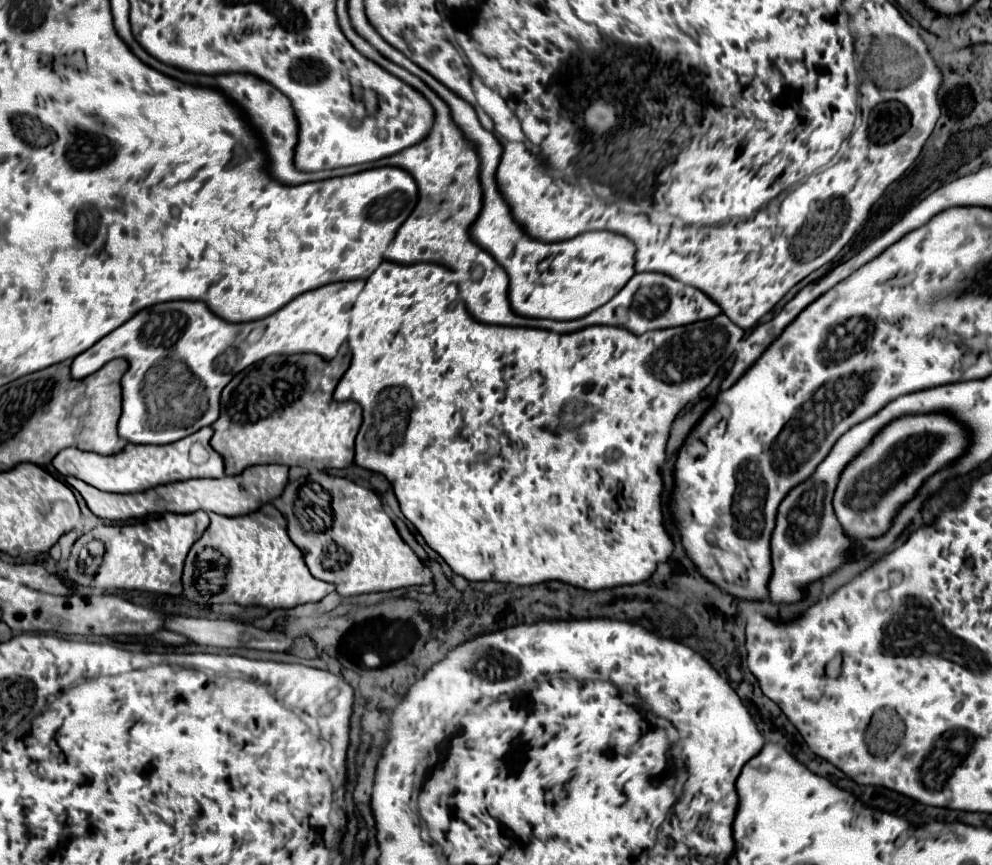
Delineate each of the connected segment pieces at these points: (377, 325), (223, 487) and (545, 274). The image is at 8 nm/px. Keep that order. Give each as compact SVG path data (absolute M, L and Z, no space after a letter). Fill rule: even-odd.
M382 261L380 267L364 281L364 291L359 292L352 307L352 323L348 333L352 363L340 379L334 399L350 399L362 405L364 421L356 437L356 463L390 479L404 517L418 529L424 541L450 565L456 575L462 575L468 581L500 581L518 587L562 581L586 591L600 591L644 583L654 575L660 563L670 559L674 541L664 529L660 499L664 491L662 465L668 459L668 441L664 439L670 433L676 415L708 387L720 365L736 351L740 339L744 337L744 331L736 323L722 313L714 319L674 329L648 331L640 337L624 327L602 325L560 335L546 329L486 325L472 319L466 305L458 297L456 273L444 265L402 265Z
M254 465L248 467L244 473L234 477L222 477L222 479L188 479L180 483L168 483L158 485L150 491L132 493L132 495L118 495L118 493L106 493L100 491L80 479L66 477L66 483L80 491L84 497L88 509L108 521L128 521L128 519L140 519L154 513L194 513L194 511L206 511L206 513L218 513L224 517L240 517L252 511L258 511L264 503L270 503L274 497L278 497L284 487L288 485L288 467L286 465Z
M482 185L484 193L484 205L478 215L478 219L470 225L470 237L478 247L482 247L486 253L490 253L496 263L508 273L510 287L508 287L508 299L514 313L524 317L542 317L542 319L556 319L556 321L570 321L580 319L594 309L608 303L636 273L634 271L634 243L624 237L610 231L590 231L584 235L576 235L562 243L542 243L524 233L524 229L514 221L510 215L510 209L502 195L498 193L498 185ZM550 259L550 267L540 271L540 263Z

